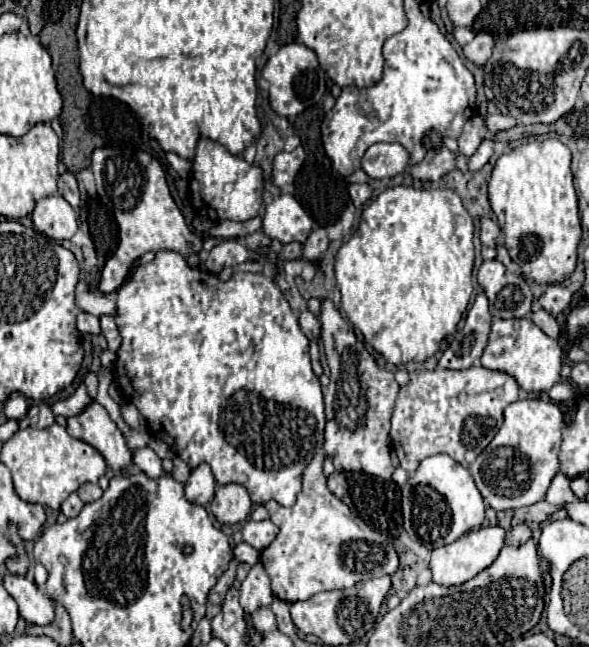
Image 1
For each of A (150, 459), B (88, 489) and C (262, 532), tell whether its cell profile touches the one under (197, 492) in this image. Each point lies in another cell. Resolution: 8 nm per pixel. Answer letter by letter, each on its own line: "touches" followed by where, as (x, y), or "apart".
A: apart
B: apart
C: apart

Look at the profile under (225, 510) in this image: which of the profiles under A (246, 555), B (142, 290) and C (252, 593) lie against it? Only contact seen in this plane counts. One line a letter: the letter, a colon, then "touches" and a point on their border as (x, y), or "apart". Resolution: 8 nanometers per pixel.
A: apart
B: touches (241, 485)
C: apart

